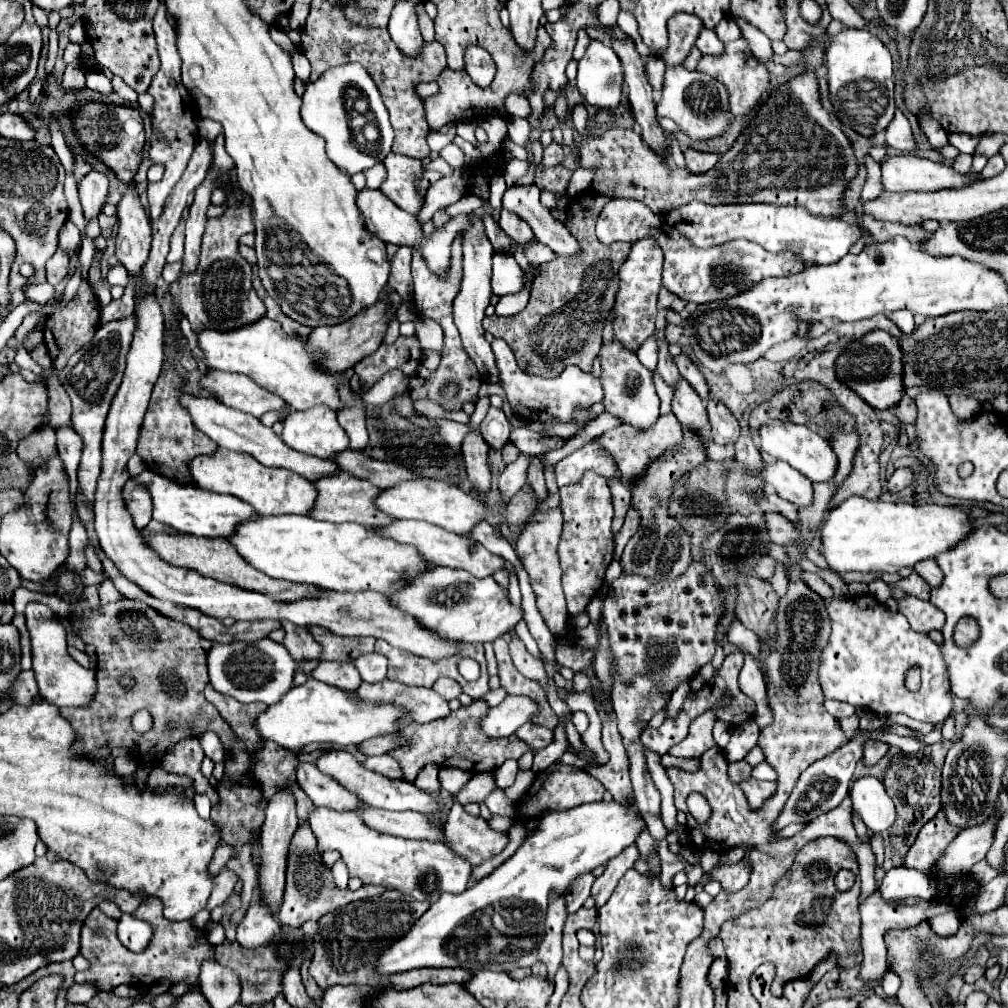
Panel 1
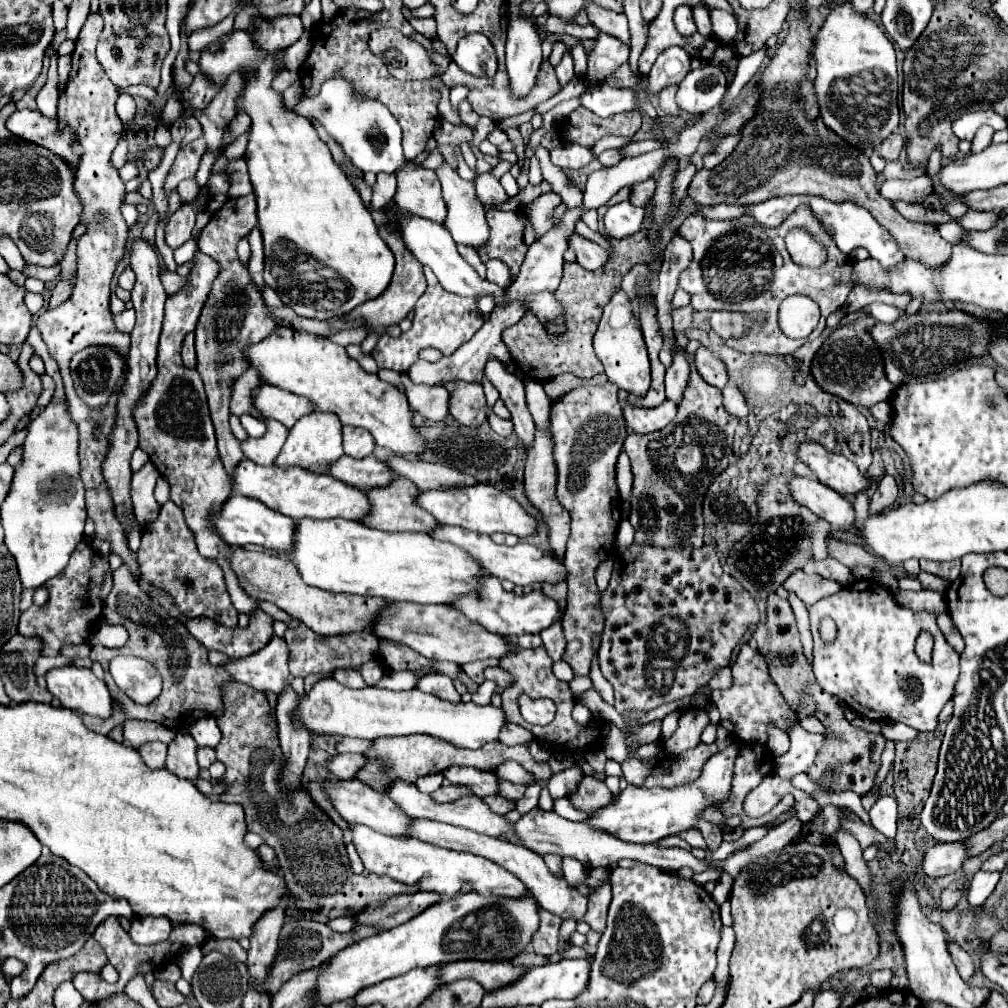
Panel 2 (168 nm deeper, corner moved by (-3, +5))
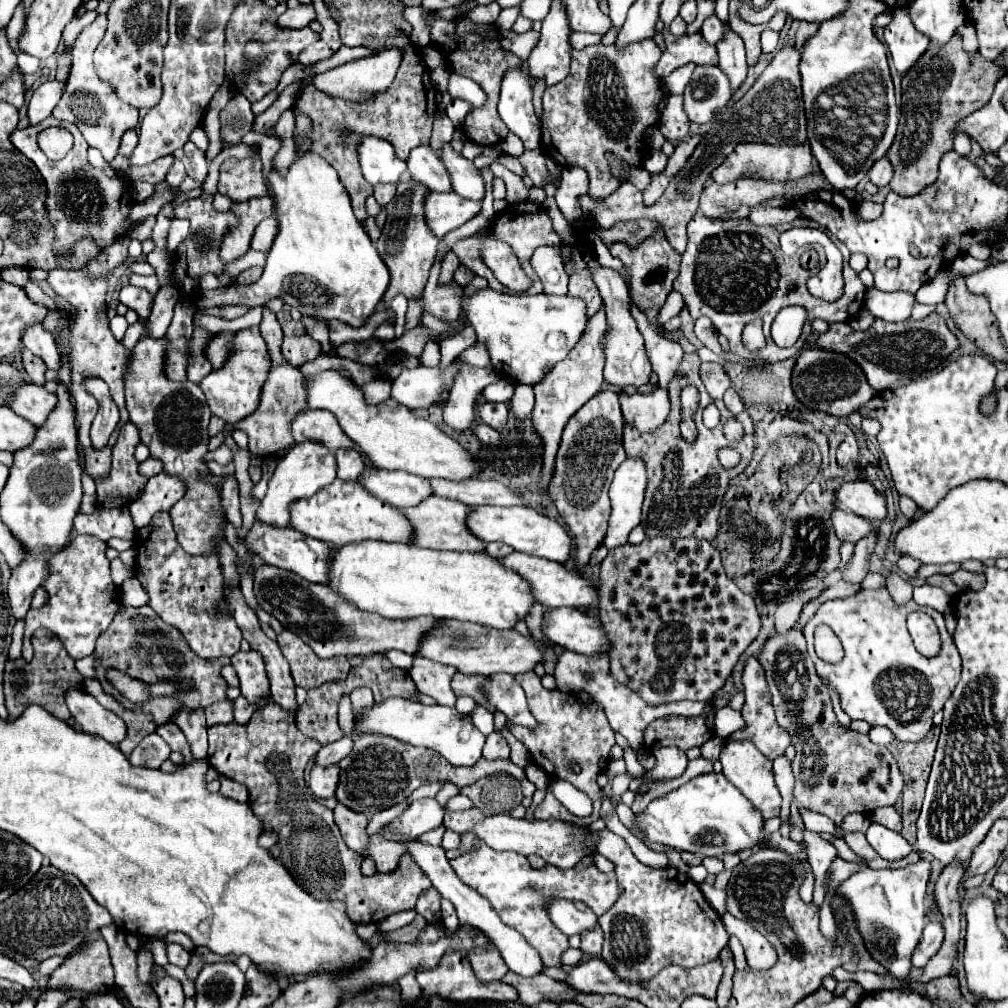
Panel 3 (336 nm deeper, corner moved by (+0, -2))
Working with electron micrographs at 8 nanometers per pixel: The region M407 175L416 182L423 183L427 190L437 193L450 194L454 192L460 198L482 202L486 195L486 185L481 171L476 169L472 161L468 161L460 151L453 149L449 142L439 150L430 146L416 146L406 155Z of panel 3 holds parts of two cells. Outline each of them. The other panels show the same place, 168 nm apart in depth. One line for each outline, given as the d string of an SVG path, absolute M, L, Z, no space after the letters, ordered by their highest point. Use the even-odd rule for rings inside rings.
M450 142L437 152L451 177L453 192L460 195L460 198L482 202L486 195L486 185L481 171L476 169L474 163L453 149Z
M416 146L406 155L407 175L423 183L427 190L450 194L451 177L437 152L430 146Z

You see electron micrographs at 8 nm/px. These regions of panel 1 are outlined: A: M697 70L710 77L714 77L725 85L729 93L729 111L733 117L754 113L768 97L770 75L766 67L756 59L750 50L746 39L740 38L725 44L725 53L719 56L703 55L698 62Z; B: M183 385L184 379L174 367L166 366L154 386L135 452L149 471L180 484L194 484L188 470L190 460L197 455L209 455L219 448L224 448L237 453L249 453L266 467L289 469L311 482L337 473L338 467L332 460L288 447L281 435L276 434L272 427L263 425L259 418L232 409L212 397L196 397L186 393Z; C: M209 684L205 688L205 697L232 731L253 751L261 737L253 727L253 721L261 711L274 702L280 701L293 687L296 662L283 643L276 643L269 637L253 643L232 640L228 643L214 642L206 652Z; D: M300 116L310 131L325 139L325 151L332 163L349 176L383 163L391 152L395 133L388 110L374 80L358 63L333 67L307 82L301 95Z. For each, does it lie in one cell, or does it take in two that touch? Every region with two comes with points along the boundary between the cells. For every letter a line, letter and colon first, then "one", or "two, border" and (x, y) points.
A: one
B: two, border (182, 389), (177, 397), (179, 404), (188, 413), (191, 421), (218, 448)
C: two, border (209, 684), (218, 692), (231, 696), (241, 702), (259, 701), (266, 706)
D: one

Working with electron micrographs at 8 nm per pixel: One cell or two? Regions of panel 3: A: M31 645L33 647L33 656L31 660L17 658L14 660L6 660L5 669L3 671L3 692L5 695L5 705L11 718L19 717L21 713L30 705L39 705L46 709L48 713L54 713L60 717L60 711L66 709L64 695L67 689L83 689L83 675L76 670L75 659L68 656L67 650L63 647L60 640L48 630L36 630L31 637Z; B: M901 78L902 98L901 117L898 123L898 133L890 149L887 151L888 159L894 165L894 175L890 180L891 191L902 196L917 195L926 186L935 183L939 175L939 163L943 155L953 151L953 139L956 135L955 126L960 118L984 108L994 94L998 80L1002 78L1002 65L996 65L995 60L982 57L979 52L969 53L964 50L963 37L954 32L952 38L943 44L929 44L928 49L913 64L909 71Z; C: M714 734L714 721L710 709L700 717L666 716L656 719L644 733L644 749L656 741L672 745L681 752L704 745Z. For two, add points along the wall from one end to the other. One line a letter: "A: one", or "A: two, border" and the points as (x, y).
A: one
B: one
C: one

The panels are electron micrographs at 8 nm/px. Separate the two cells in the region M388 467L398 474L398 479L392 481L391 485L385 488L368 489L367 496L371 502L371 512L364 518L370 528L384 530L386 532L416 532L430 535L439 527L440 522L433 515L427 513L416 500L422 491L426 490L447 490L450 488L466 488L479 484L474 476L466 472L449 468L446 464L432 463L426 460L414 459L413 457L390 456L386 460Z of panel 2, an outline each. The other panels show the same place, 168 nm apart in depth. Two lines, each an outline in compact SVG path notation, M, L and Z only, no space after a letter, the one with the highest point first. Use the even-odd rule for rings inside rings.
M395 455L390 456L386 463L398 477L412 480L422 491L466 488L480 483L474 476L456 468L449 468L446 464Z
M398 477L388 487L368 489L367 496L372 508L363 523L370 528L386 532L416 532L430 535L434 529L439 527L440 522L433 515L427 513L427 510L418 506L416 500L420 493L422 490L412 480L404 477Z

